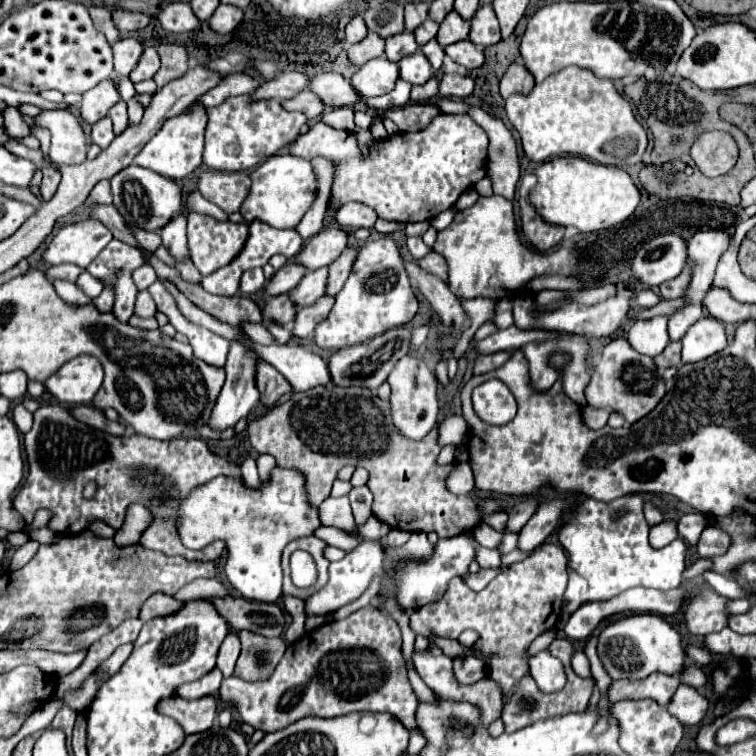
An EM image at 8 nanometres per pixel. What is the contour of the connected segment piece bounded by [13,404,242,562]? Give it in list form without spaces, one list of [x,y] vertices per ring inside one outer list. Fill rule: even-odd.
[[[44,404],[38,412],[34,412],[34,426],[24,436],[24,450],[28,458],[28,478],[16,492],[13,506],[26,524],[32,522],[38,508],[50,508],[54,512],[50,528],[58,534],[82,532],[92,520],[102,520],[112,528],[120,528],[126,508],[132,502],[142,502],[154,514],[152,526],[142,534],[140,540],[144,548],[204,562],[216,560],[222,554],[226,546],[222,541],[216,541],[204,550],[184,550],[174,528],[178,502],[198,484],[216,476],[242,478],[240,466],[210,452],[204,440],[154,440],[136,434],[116,438],[74,420],[70,410],[60,404]],[[90,480],[98,484],[94,500],[86,500],[82,496],[82,488]]]

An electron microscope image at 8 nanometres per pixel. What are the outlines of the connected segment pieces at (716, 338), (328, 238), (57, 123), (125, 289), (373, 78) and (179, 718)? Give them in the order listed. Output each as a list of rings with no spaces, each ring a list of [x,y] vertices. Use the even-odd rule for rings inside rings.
[[[712,316],[700,318],[682,338],[682,362],[700,362],[726,348],[724,324]]]
[[[338,226],[326,228],[306,242],[306,246],[294,258],[294,262],[304,266],[306,270],[318,270],[334,262],[334,258],[338,258],[346,248],[346,242],[348,234],[342,228]]]
[[[44,110],[36,124],[50,130],[50,158],[56,164],[82,164],[86,160],[88,144],[78,116],[68,110]]]
[[[110,240],[110,244],[86,268],[94,278],[114,288],[116,304],[112,312],[120,322],[128,322],[128,318],[134,314],[138,288],[132,282],[132,272],[138,266],[142,266],[142,254],[138,248],[120,240]]]
[[[374,58],[366,62],[352,78],[350,84],[362,96],[362,100],[368,100],[372,96],[382,96],[394,88],[398,80],[398,64],[382,58]]]
[[[180,696],[166,698],[159,703],[160,714],[174,718],[186,734],[204,732],[214,724],[214,712],[218,708],[216,698],[204,696],[198,700],[184,700]]]

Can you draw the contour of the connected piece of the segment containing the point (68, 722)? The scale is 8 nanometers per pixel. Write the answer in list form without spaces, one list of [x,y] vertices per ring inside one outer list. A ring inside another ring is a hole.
[[[64,706],[60,708],[60,712],[56,714],[58,718],[58,728],[66,732],[66,738],[68,738],[68,748],[70,748],[70,738],[72,738],[72,728],[74,728],[74,722],[76,722],[76,714],[72,708]]]

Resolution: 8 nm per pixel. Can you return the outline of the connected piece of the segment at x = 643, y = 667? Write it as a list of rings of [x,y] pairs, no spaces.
[[[634,614],[604,626],[598,636],[598,656],[612,680],[640,680],[654,672],[678,676],[686,668],[686,648],[680,632],[656,614]]]

